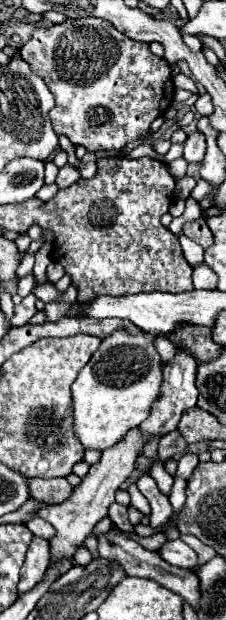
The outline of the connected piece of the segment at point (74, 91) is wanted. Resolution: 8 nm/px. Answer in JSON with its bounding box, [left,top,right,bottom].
[21,18,175,152]

